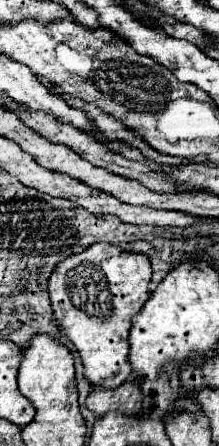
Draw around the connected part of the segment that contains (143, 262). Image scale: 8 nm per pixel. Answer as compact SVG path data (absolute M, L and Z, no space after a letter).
M97 242L85 252L69 256L49 276L47 292L55 320L77 348L91 386L117 388L129 378L131 316L149 300L149 280L151 262L145 254L125 252L107 242Z

